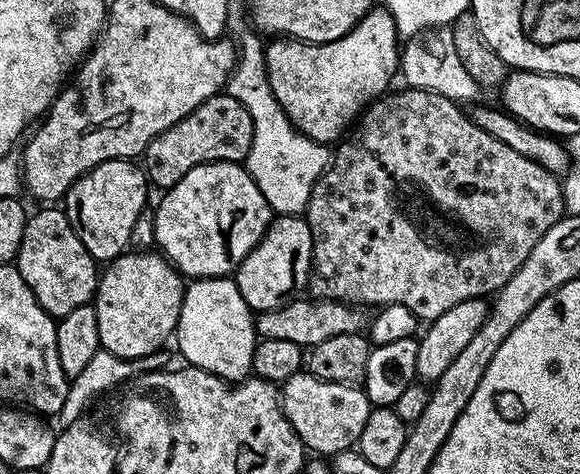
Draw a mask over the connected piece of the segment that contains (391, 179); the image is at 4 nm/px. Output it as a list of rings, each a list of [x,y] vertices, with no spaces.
[[[407,86],[403,90],[404,92],[388,91],[367,105],[353,131],[334,149],[326,172],[313,186],[305,213],[313,238],[309,292],[312,297],[320,300],[339,300],[342,304],[356,306],[404,304],[409,306],[409,310],[413,310],[413,314],[419,317],[420,321],[430,322],[445,314],[445,310],[453,310],[453,306],[461,302],[490,297],[503,288],[505,282],[509,282],[509,278],[517,274],[517,270],[521,270],[521,262],[529,258],[533,246],[537,246],[537,242],[545,238],[547,231],[558,220],[563,219],[563,186],[558,175],[543,169],[537,162],[525,158],[525,155],[519,154],[505,142],[486,133],[471,120],[466,111],[462,112],[464,109],[454,100],[425,88]]]

